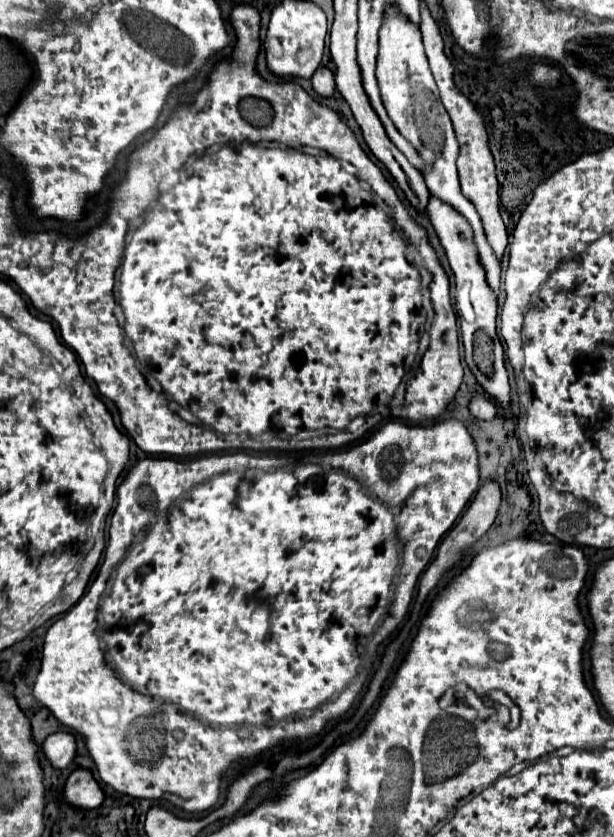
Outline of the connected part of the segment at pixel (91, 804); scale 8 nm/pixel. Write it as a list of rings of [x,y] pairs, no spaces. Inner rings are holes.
[[[77,769],[65,783],[63,801],[77,809],[95,809],[103,803],[103,791],[87,769]]]

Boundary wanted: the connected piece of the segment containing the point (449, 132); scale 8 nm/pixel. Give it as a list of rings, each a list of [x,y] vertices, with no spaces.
[[[391,9],[383,21],[383,27],[379,31],[379,57],[377,57],[377,81],[381,89],[381,97],[385,103],[385,109],[397,127],[397,131],[419,151],[419,157],[423,159],[423,179],[429,189],[429,195],[441,199],[443,203],[449,203],[455,211],[459,211],[473,229],[473,239],[479,251],[479,263],[483,263],[485,275],[487,275],[487,285],[491,287],[493,295],[499,297],[499,261],[495,259],[495,253],[491,251],[483,225],[479,219],[479,213],[463,197],[459,191],[459,179],[457,179],[457,167],[455,159],[459,155],[459,143],[455,139],[455,131],[451,125],[451,119],[441,105],[441,97],[435,85],[435,79],[431,75],[423,43],[421,43],[421,33],[417,31],[415,25],[411,25],[407,19],[399,19],[395,11]]]

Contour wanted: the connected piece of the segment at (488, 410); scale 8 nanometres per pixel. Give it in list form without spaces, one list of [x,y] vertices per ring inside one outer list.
[[[473,397],[469,403],[469,409],[473,417],[485,419],[485,421],[491,421],[497,415],[497,405],[489,397]]]

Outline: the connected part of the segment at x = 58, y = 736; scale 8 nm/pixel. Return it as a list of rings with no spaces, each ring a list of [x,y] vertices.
[[[53,733],[49,735],[43,745],[41,745],[45,757],[49,759],[49,763],[57,769],[65,769],[73,757],[75,757],[75,751],[77,751],[77,745],[75,745],[75,737],[71,733]]]

